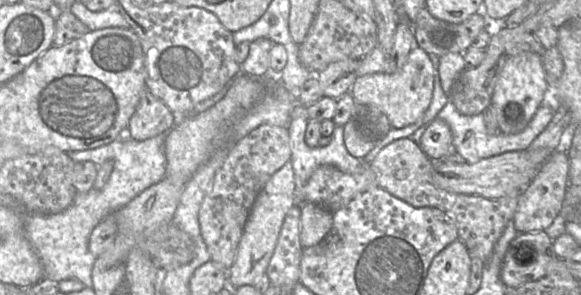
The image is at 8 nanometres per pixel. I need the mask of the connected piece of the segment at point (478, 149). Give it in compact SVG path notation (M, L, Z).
M549 99L536 111L527 126L515 134L489 134L486 130L484 113L467 116L461 114L449 100L438 113L437 118L445 121L453 135L453 150L460 154L466 162L475 163L481 159L509 151L526 150L537 136L547 127L554 114L554 101Z

